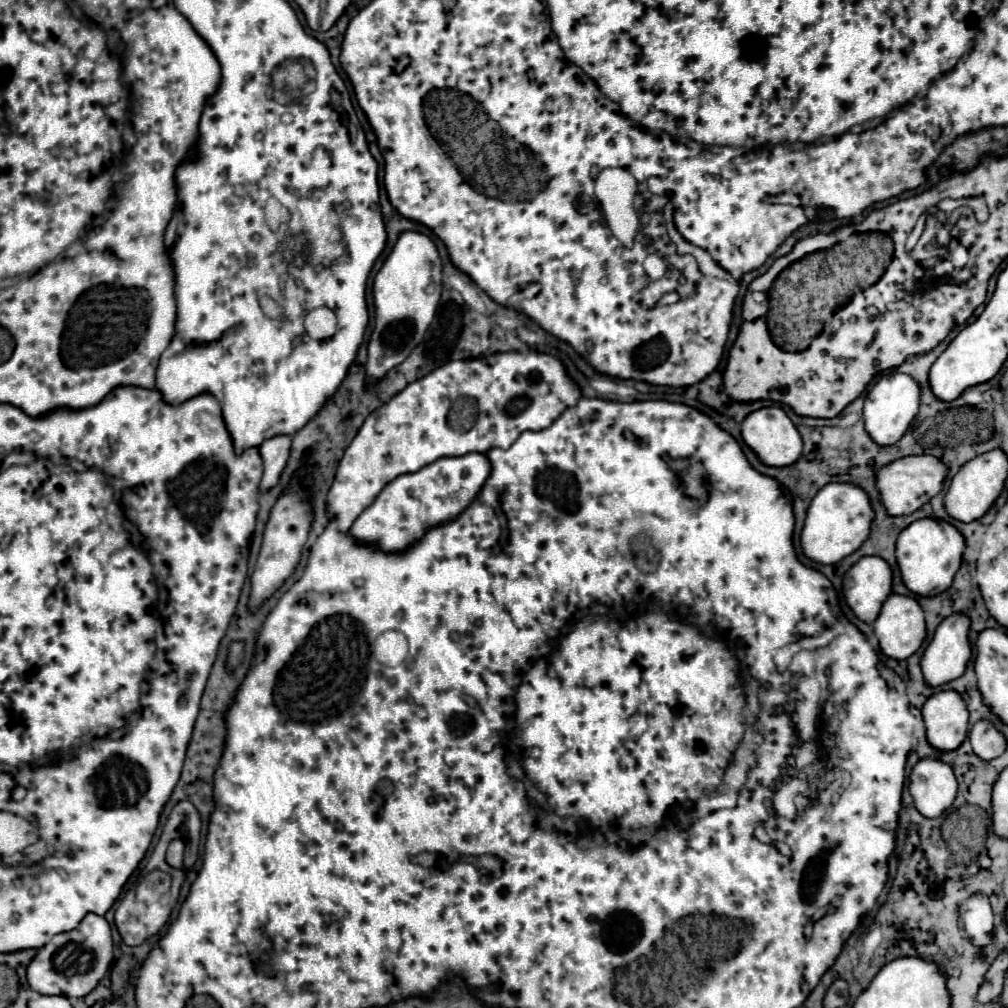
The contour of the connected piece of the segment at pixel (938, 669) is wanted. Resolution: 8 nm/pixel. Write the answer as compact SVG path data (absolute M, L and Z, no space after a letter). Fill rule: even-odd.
M952 613L950 617L946 617L938 625L938 629L936 629L928 649L924 651L922 661L920 661L922 673L924 673L924 679L926 679L928 685L938 687L938 685L944 685L944 683L954 681L954 679L964 675L966 665L972 657L972 647L970 647L970 641L968 641L968 633L970 633L970 617L966 613Z

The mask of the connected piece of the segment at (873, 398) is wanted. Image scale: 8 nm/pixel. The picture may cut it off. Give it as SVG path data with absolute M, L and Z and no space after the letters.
M890 373L884 375L866 395L864 401L864 421L868 435L878 445L894 445L910 427L912 419L916 417L920 407L920 389L914 377L906 373Z

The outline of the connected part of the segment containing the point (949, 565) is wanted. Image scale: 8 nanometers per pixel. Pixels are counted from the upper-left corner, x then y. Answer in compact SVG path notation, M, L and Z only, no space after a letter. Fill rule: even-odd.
M918 519L910 523L896 541L896 561L904 579L904 585L916 595L940 595L944 593L962 563L962 553L966 549L964 535L948 521L938 519Z

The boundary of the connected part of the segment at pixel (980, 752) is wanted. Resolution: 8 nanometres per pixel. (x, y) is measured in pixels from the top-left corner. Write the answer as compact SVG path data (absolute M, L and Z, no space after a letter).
M988 719L974 723L970 731L970 741L974 753L984 761L992 761L1006 751L1006 737L1002 737L1002 731L998 731Z

